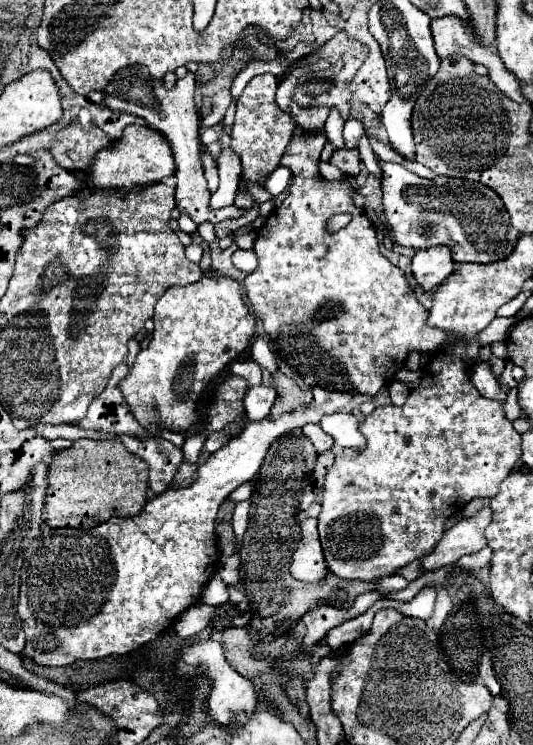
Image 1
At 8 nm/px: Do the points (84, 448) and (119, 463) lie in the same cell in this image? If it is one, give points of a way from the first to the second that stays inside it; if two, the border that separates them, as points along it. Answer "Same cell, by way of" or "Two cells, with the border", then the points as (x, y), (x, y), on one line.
Same cell, by way of (103, 455)

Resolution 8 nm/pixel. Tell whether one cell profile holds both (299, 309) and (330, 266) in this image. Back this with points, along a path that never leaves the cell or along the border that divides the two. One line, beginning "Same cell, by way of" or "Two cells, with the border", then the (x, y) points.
Same cell, by way of (317, 295), (334, 292)

